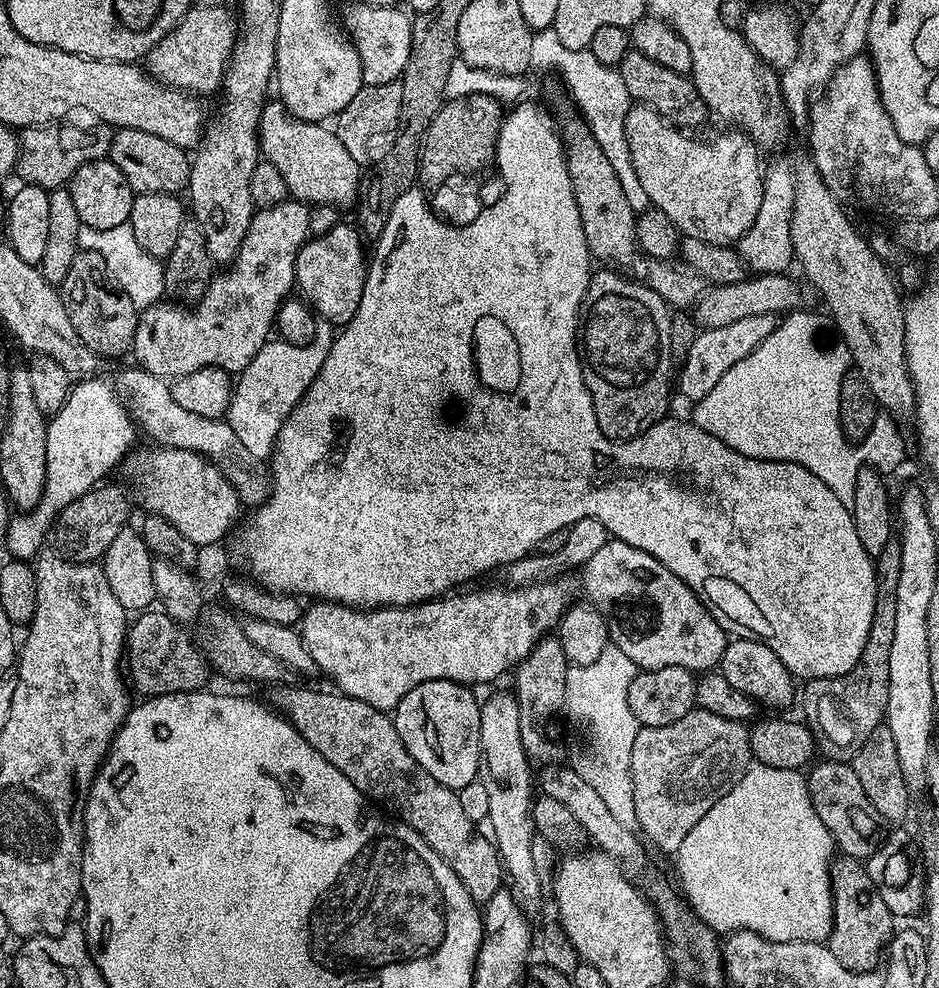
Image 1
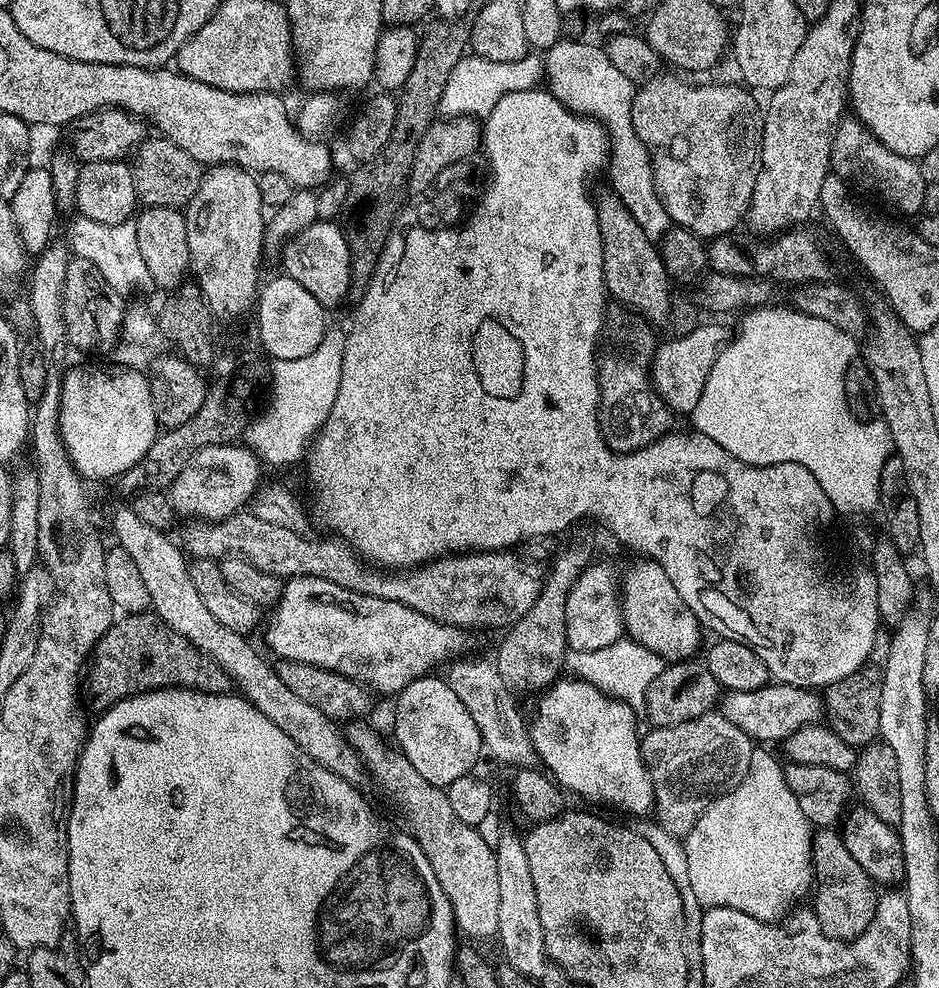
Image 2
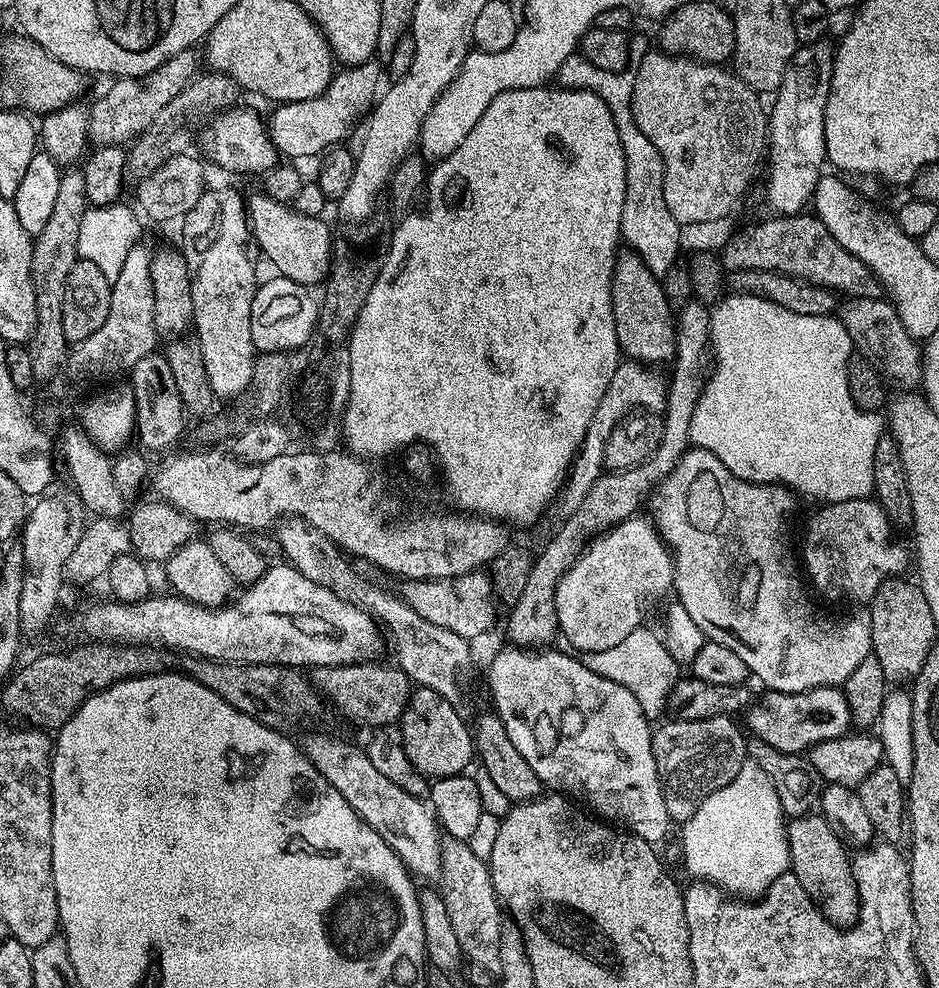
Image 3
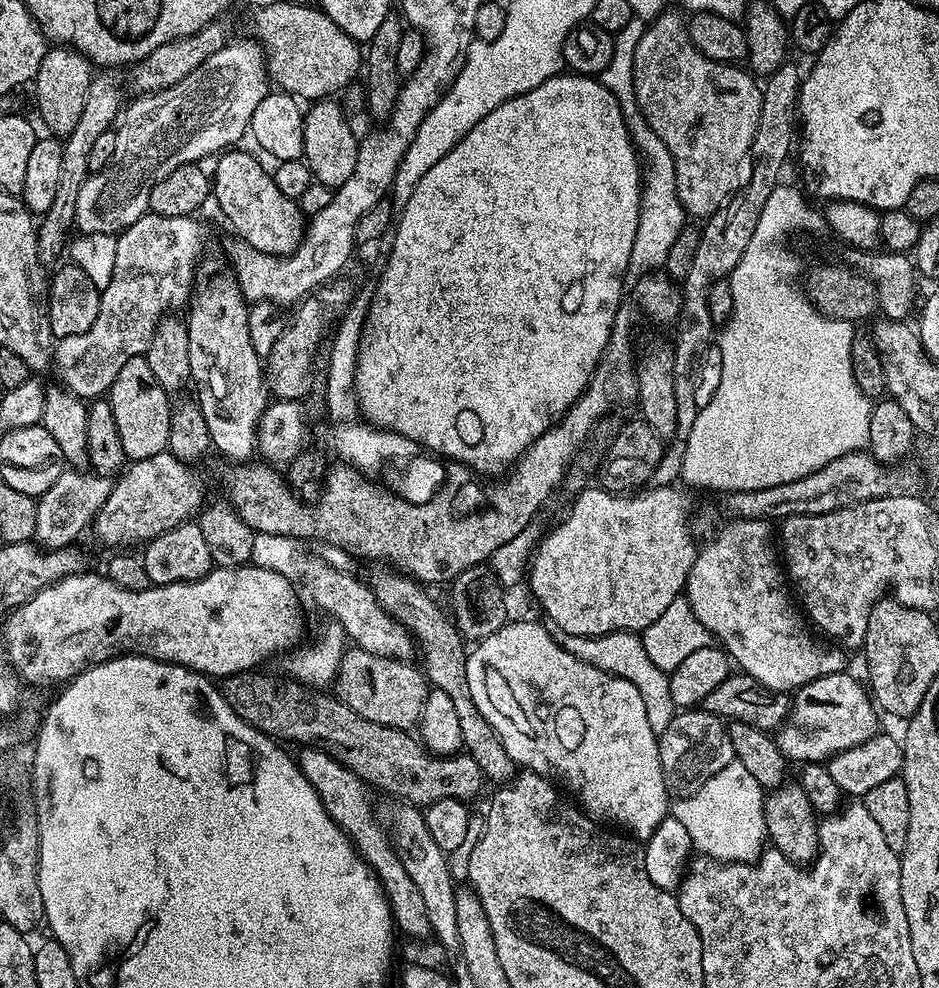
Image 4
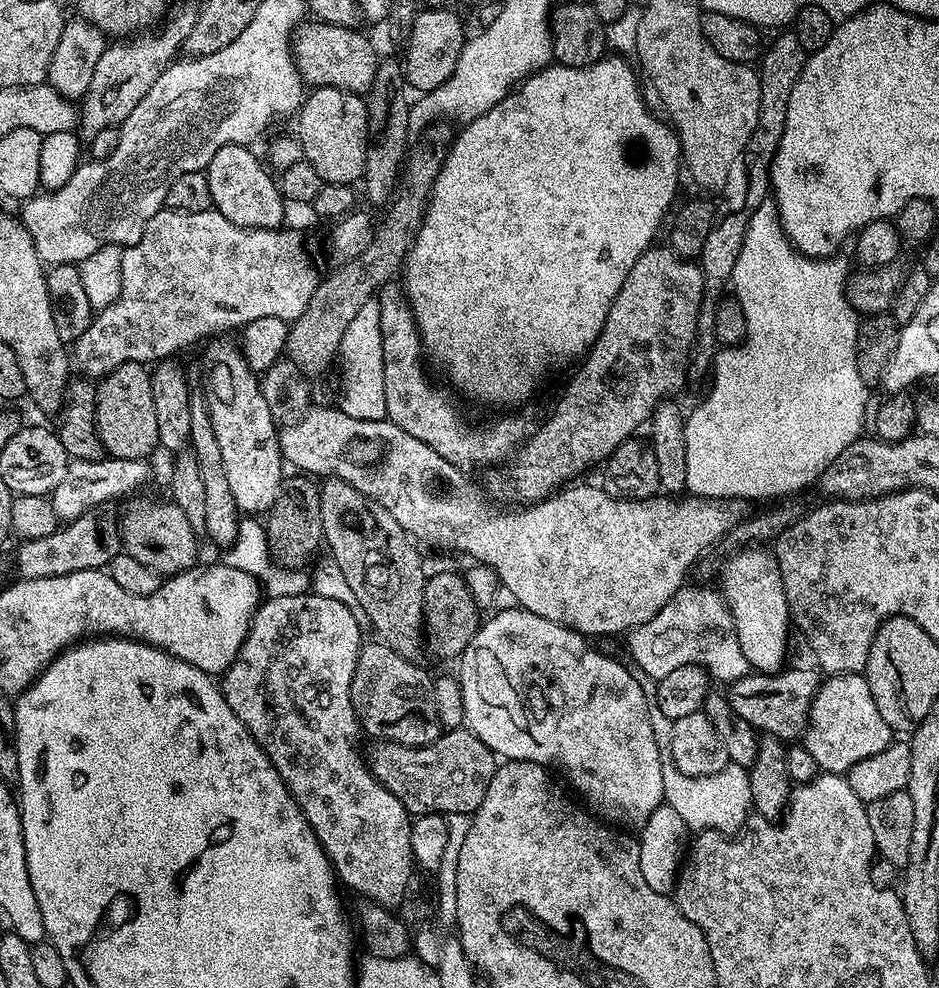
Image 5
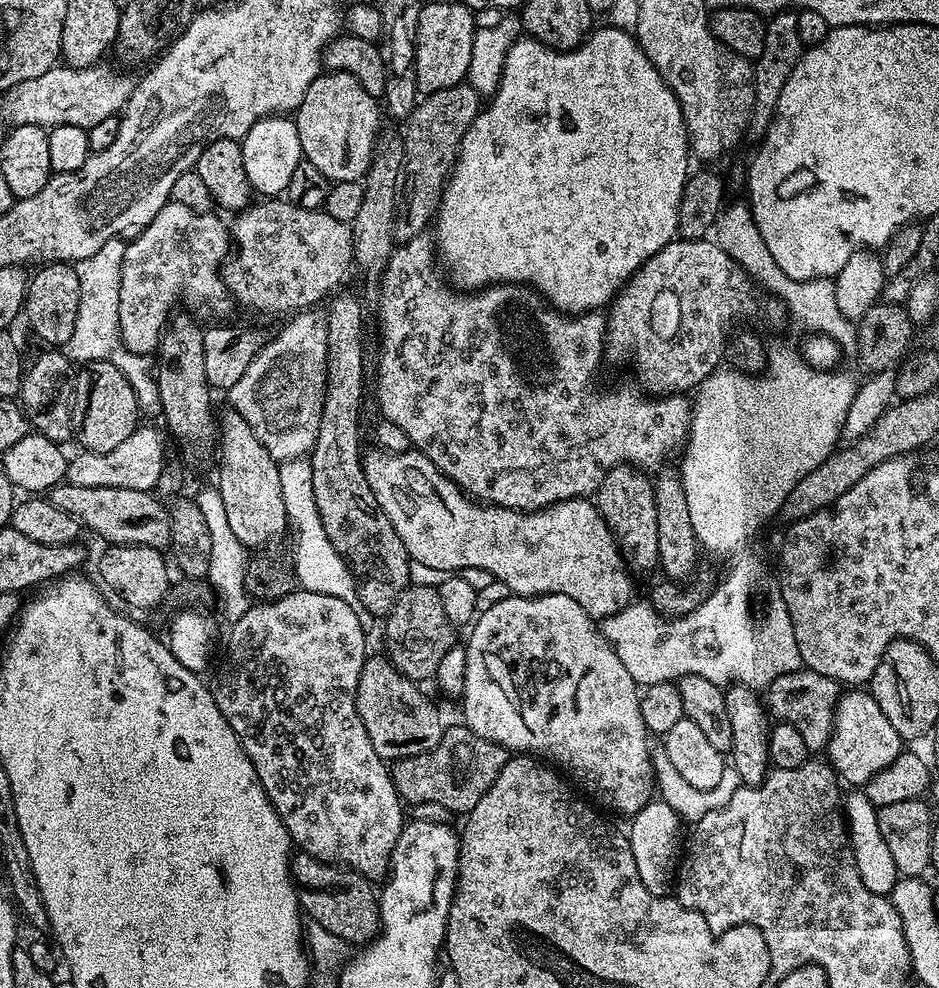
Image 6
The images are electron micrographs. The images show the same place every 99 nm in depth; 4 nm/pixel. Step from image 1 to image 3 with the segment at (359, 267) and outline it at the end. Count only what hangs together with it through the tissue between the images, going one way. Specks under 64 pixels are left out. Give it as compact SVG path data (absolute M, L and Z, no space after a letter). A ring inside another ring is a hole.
M257 190L246 200L248 226L257 249L264 251L264 256L276 267L281 276L305 286L319 285L332 267L332 232L323 224L320 216L307 216L297 212L295 207L280 204L263 191Z

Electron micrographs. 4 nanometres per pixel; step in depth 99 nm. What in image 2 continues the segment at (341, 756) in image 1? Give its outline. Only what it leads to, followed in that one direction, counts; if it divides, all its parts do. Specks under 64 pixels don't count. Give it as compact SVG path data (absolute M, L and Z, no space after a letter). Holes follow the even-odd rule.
M352 722L347 725L346 735L348 743L364 759L364 766L370 780L373 780L396 803L397 810L408 819L407 827L411 835L415 836L416 841L422 846L426 858L430 858L430 866L434 866L438 884L442 886L446 898L450 898L459 931L463 935L465 932L469 936L465 937L472 942L493 939L498 930L498 862L493 845L489 841L488 844L484 841L479 827L462 822L458 814L454 814L445 789L439 788L434 782L426 782L426 778L422 778L422 774L418 774L418 770L410 766L403 752L397 750L391 743L388 745L374 729L367 728L364 722Z

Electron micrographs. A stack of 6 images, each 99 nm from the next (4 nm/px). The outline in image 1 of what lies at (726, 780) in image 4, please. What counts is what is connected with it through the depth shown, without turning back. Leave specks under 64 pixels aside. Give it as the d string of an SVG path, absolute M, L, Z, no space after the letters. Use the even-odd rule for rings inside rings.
M753 762L748 765L746 774L742 774L738 786L734 786L734 790L730 790L730 794L718 798L718 802L714 802L714 806L710 806L710 810L699 820L698 826L694 826L694 830L690 830L690 834L686 834L686 839L682 841L678 853L681 884L679 887L682 889L687 907L695 911L697 920L707 924L717 934L747 930L756 932L762 938L774 942L814 942L819 944L827 941L828 935L832 932L832 874L830 869L836 851L836 842L833 840L830 830L826 830L826 826L822 826L822 818L818 818L818 814L810 802L805 773L803 771L778 770L774 766Z

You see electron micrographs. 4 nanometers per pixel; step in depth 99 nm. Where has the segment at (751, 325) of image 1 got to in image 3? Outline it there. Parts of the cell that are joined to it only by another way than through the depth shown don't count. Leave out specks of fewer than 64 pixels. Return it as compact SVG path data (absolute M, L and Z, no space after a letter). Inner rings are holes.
M621 359L614 370L614 378L610 378L610 386L606 386L606 394L602 394L602 402L598 402L598 410L594 410L594 418L590 418L590 426L582 438L580 449L576 451L576 457L572 459L568 475L556 494L554 512L556 508L557 521L563 522L567 516L574 514L574 510L582 506L582 498L586 498L590 486L598 482L604 468L604 451L617 424L633 410L643 410L648 414L663 413L668 401L668 386L663 375L655 376L652 372L655 371L641 364L639 360Z

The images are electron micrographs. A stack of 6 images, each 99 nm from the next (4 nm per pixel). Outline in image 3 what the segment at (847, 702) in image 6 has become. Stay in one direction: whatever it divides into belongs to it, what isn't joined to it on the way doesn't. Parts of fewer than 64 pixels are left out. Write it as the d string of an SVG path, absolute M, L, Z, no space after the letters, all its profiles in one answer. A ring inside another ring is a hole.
M839 687L811 688L805 692L768 690L763 694L765 696L757 704L755 701L747 709L747 731L752 731L751 735L755 739L766 742L766 746L774 746L774 750L779 752L807 753L818 742L845 735L852 724L850 706Z

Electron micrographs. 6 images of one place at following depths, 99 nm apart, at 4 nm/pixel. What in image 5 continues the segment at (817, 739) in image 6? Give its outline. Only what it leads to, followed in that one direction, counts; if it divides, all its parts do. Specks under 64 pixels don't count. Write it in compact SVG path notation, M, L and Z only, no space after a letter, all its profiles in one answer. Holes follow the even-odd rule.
M788 668L771 674L749 674L740 680L731 681L726 695L730 706L745 722L756 729L757 733L766 736L777 736L785 742L803 737L808 726L810 706L814 702L816 692L822 680L816 677L817 669ZM816 671L816 672L815 672Z

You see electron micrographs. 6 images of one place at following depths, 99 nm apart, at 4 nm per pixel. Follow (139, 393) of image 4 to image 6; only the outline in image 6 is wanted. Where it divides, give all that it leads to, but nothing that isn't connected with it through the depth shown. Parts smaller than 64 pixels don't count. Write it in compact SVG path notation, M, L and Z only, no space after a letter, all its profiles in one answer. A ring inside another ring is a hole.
M92 360L88 364L79 365L74 376L74 400L75 396L76 408L71 409L71 414L73 421L78 422L79 447L85 452L109 452L114 450L114 446L126 442L126 438L130 438L141 423L140 403L136 401L136 395L130 386L130 382L126 382L122 370L118 370L118 366L114 366L108 360Z

